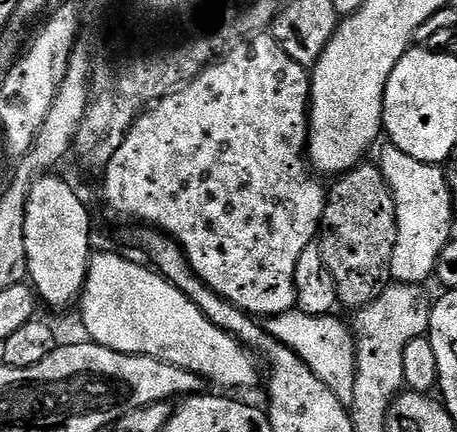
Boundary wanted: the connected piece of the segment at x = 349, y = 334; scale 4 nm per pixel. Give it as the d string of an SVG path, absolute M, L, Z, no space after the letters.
M299 311L284 312L278 316L270 316L264 321L263 326L273 339L283 346L287 346L339 398L339 402L346 406L352 405L355 398L355 374L357 372L357 348L355 336L350 325L341 320L336 320L336 315L312 316Z

